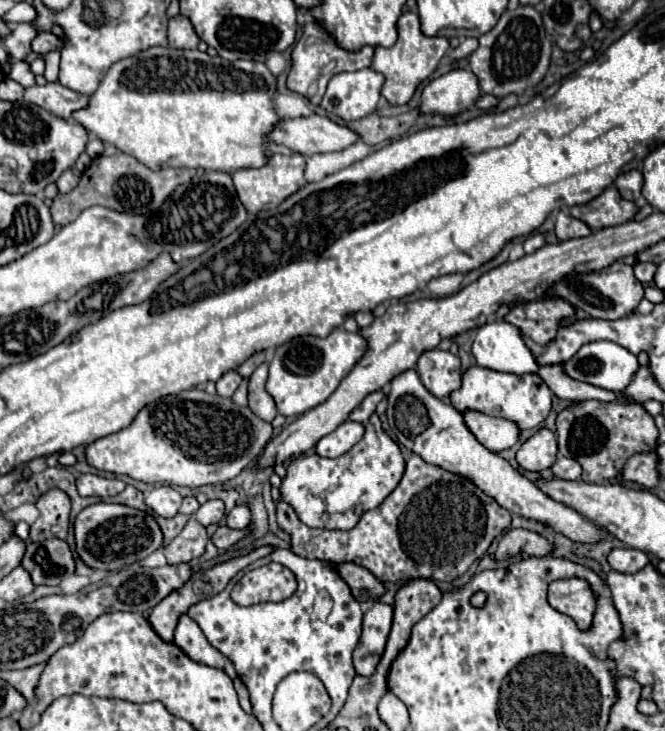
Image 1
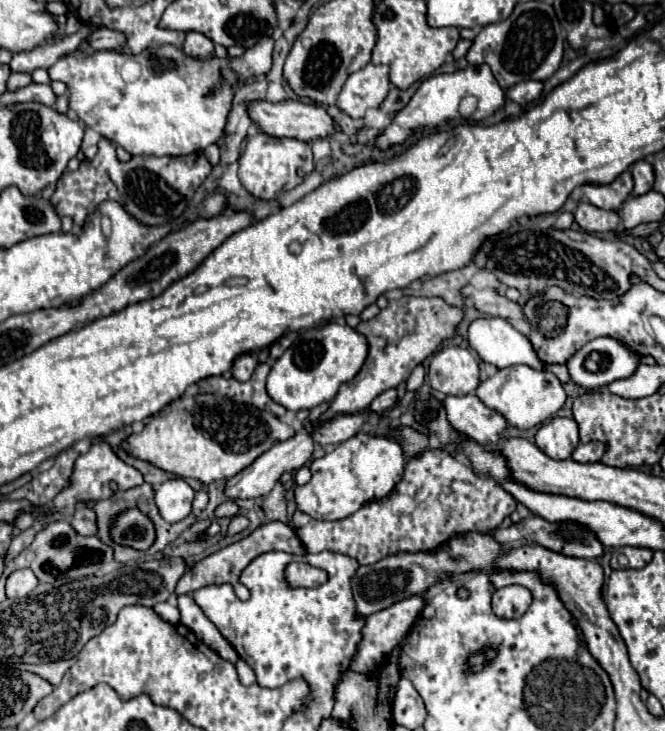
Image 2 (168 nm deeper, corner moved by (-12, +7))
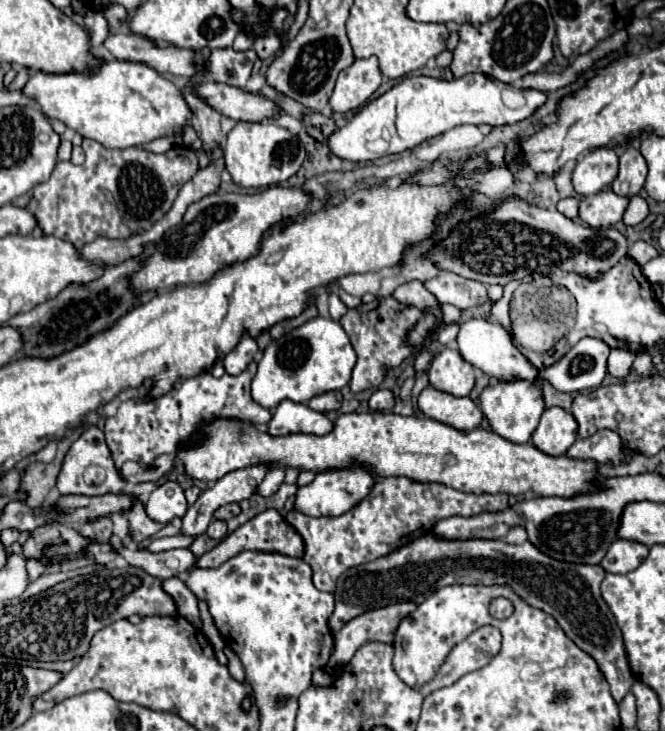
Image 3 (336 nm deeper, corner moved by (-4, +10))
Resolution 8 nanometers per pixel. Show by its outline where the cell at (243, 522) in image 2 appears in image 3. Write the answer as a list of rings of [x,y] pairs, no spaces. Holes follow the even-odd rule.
[[[214,520],[214,522],[208,526],[206,534],[208,534],[210,538],[214,538],[214,540],[222,540],[222,538],[226,536],[226,522],[222,522],[222,520]]]

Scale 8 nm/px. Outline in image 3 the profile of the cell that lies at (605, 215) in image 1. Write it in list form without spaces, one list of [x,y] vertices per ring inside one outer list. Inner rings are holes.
[[[596,148],[580,156],[574,166],[572,184],[582,196],[600,192],[618,174],[618,156],[612,148]]]

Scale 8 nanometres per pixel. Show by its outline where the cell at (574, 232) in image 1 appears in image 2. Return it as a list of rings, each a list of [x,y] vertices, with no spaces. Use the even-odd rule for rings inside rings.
[[[580,203],[574,211],[574,221],[586,233],[608,233],[620,225],[616,211],[604,211],[590,203]]]

